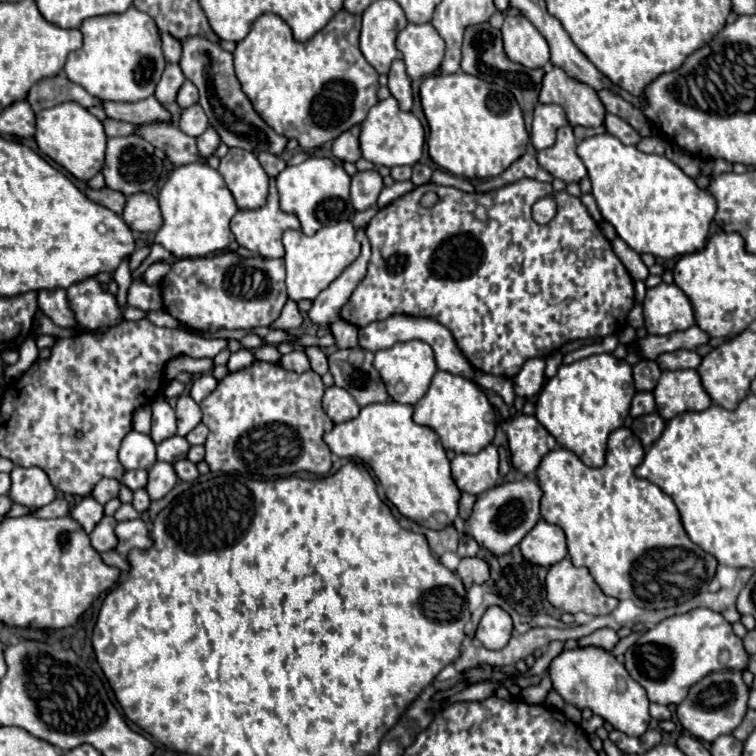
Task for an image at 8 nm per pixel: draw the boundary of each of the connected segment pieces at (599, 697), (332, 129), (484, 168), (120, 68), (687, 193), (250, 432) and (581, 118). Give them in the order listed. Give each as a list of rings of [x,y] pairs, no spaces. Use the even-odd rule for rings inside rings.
[[[574,647],[556,655],[548,667],[554,691],[578,709],[592,709],[594,715],[608,721],[614,729],[626,735],[642,735],[648,729],[648,697],[638,681],[632,681],[624,665],[602,647]]]
[[[344,9],[338,11],[332,21],[320,29],[312,39],[306,43],[298,43],[292,39],[292,31],[284,19],[278,15],[266,13],[258,17],[250,33],[236,43],[234,49],[234,71],[236,77],[252,101],[252,107],[260,117],[280,135],[288,139],[298,139],[302,149],[316,149],[326,141],[336,139],[342,131],[350,129],[356,123],[362,123],[368,109],[378,103],[378,73],[374,67],[364,59],[358,47],[360,39],[360,15],[350,15]]]
[[[468,73],[430,75],[420,85],[420,103],[428,121],[428,153],[432,161],[464,179],[490,179],[516,161],[526,145],[528,133],[522,111],[508,89],[482,81]]]
[[[128,7],[118,15],[90,17],[82,23],[80,31],[84,45],[72,51],[64,65],[64,73],[72,83],[82,85],[90,95],[102,101],[136,103],[154,95],[166,59],[160,49],[160,31],[148,13]]]
[[[608,133],[586,137],[578,143],[576,153],[588,169],[592,195],[602,217],[636,253],[672,259],[700,251],[706,245],[716,201],[708,191],[698,189],[694,179],[668,157],[642,153],[634,145],[624,145]]]
[[[254,361],[250,367],[236,373],[228,373],[206,399],[202,399],[202,423],[210,429],[204,443],[206,457],[212,472],[240,472],[254,477],[286,477],[298,471],[310,471],[316,475],[330,471],[330,449],[322,441],[322,435],[334,427],[330,417],[322,409],[324,383],[314,371],[292,373],[282,369],[278,363]]]
[[[550,65],[546,67],[540,103],[556,103],[564,109],[568,125],[576,127],[600,127],[604,121],[604,105],[596,91],[564,73],[564,69]]]

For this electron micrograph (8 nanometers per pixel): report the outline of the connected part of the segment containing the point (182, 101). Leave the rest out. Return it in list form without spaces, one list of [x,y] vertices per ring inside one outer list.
[[[184,81],[184,85],[182,85],[182,87],[180,87],[180,91],[178,91],[176,103],[178,103],[182,109],[186,109],[186,107],[190,107],[190,105],[198,103],[198,89],[194,87],[194,83]]]

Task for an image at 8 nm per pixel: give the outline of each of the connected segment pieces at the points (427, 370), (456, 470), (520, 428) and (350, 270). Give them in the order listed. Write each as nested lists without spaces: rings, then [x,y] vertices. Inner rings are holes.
[[[418,339],[406,341],[406,343],[396,343],[390,349],[378,351],[374,357],[374,365],[386,385],[390,399],[394,399],[398,403],[410,403],[410,405],[414,405],[420,397],[424,397],[424,393],[428,391],[430,381],[436,373],[436,361],[434,361],[432,347]]]
[[[490,443],[488,447],[484,447],[482,451],[468,455],[456,455],[452,459],[452,479],[456,481],[458,489],[464,493],[472,493],[472,495],[480,495],[484,491],[488,491],[490,487],[494,487],[498,483],[498,449]]]
[[[518,415],[512,419],[506,435],[512,453],[512,465],[524,475],[534,473],[540,459],[556,447],[556,439],[536,421],[534,415]]]
[[[356,229],[356,239],[362,245],[362,251],[360,251],[358,259],[352,265],[348,265],[346,271],[336,281],[332,281],[328,289],[324,289],[314,299],[314,305],[308,311],[310,319],[316,325],[332,325],[334,321],[338,321],[340,319],[340,307],[348,301],[348,297],[356,289],[356,285],[366,275],[366,265],[370,261],[370,241],[366,237],[364,229]]]

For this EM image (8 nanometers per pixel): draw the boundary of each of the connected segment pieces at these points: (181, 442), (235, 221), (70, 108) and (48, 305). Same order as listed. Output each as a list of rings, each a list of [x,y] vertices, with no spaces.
[[[180,435],[168,437],[158,445],[158,461],[174,463],[174,461],[186,457],[188,449],[190,449],[190,443],[184,437],[180,437]]]
[[[274,179],[270,183],[270,193],[268,193],[268,199],[262,207],[258,209],[240,209],[234,217],[232,217],[232,223],[230,223],[230,229],[236,237],[236,243],[240,247],[246,247],[250,249],[252,253],[256,255],[262,255],[266,259],[276,259],[276,257],[284,257],[284,247],[282,247],[282,233],[286,229],[300,229],[300,223],[294,215],[290,213],[284,213],[278,205],[278,193],[276,193],[276,187],[274,187]]]
[[[60,103],[56,107],[44,109],[36,113],[36,135],[38,149],[48,155],[52,161],[62,165],[68,173],[72,173],[80,181],[90,181],[104,165],[104,149],[106,149],[106,133],[102,123],[90,115],[78,103]]]
[[[42,289],[38,291],[38,307],[54,321],[58,327],[76,327],[76,317],[72,307],[68,305],[68,297],[64,289]]]

